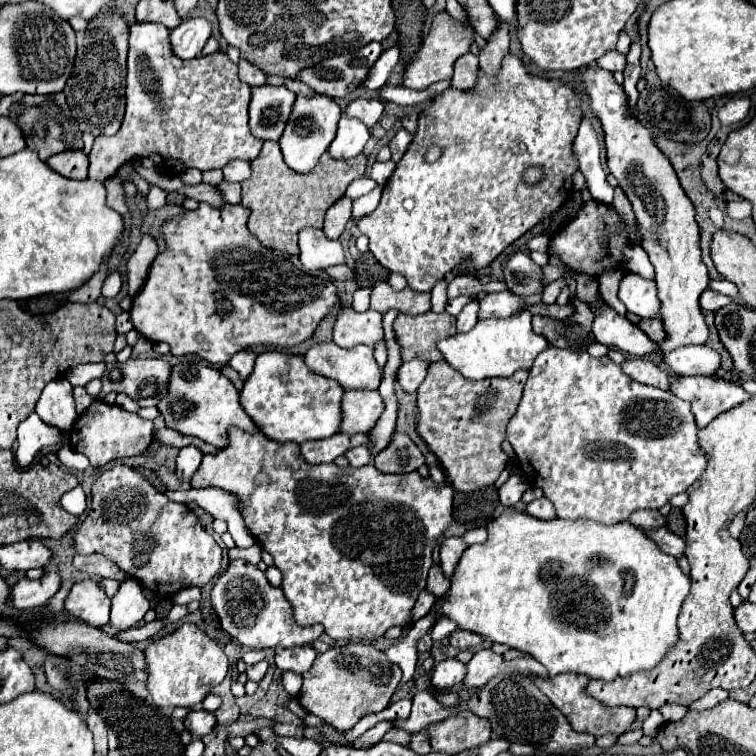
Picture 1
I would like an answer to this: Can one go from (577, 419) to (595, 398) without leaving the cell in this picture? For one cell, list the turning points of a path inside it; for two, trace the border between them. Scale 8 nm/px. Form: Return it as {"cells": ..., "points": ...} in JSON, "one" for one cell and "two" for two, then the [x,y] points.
{"cells":"one","points":[[570,402]]}

